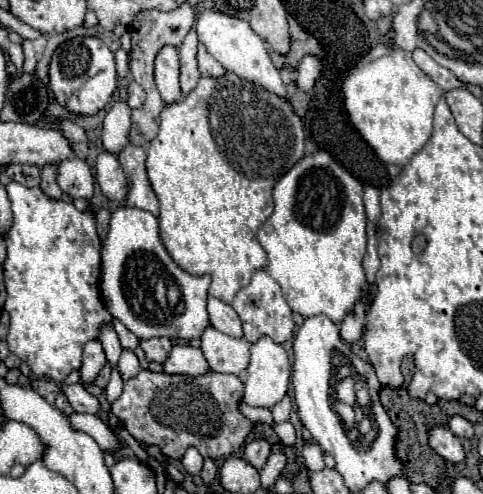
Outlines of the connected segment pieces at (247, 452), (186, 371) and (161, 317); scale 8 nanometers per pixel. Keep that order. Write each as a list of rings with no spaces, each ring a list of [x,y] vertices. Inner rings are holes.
[[[258,436],[254,438],[252,442],[246,442],[244,444],[244,458],[256,468],[260,470],[264,466],[264,462],[268,460],[268,454],[270,454],[270,444],[266,438]]]
[[[174,346],[168,360],[164,362],[164,372],[184,374],[184,376],[202,376],[210,372],[208,362],[200,348],[194,346]]]
[[[130,206],[114,210],[100,254],[100,292],[104,306],[132,334],[140,340],[154,336],[192,340],[202,336],[204,328],[210,324],[206,312],[210,276],[192,276],[174,264],[160,240],[158,218],[154,214]]]

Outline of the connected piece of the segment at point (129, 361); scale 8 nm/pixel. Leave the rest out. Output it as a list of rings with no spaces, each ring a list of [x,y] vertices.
[[[122,350],[122,356],[120,356],[120,362],[118,362],[118,370],[120,370],[120,376],[122,378],[132,378],[132,376],[138,376],[138,372],[142,370],[136,354],[132,350]]]

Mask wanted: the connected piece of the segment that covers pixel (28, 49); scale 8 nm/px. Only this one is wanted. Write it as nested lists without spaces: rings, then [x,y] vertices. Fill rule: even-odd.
[[[24,40],[22,42],[22,48],[24,48],[24,72],[26,74],[32,74],[34,72],[34,66],[36,66],[36,56],[34,56],[32,42],[30,40]]]

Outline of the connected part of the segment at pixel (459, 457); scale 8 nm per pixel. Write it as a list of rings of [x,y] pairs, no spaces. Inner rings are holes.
[[[434,428],[430,432],[430,444],[448,462],[464,462],[466,458],[466,452],[460,440],[446,428]]]

